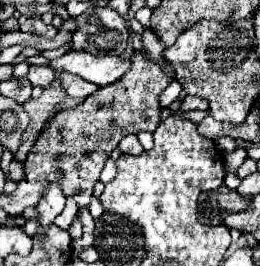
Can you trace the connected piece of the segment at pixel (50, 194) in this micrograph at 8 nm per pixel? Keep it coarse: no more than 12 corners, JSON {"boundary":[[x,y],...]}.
{"boundary":[[48,183],[38,203],[42,235],[64,209],[64,193],[58,183]]}

